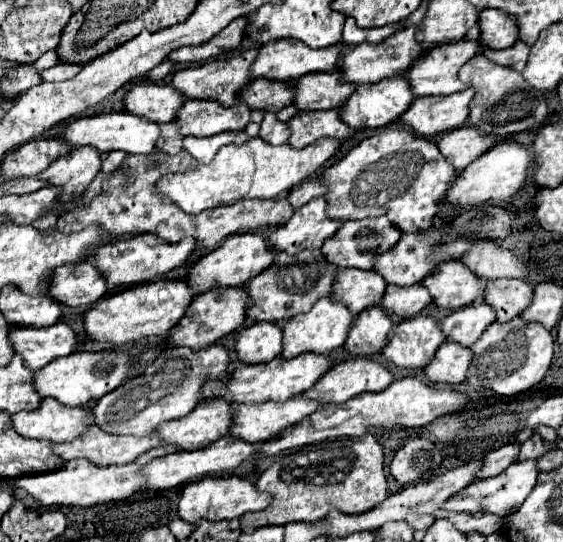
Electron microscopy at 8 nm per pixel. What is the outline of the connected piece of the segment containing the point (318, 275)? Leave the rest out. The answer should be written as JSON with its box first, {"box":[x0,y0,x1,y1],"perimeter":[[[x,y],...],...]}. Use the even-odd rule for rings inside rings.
{"box":[247,249,339,323],"perimeter":[[[305,249],[297,255],[279,253],[275,263],[267,271],[259,273],[255,279],[247,283],[249,295],[253,299],[247,315],[255,321],[281,323],[299,313],[307,313],[319,297],[331,295],[337,271],[339,267],[329,263],[321,249]]]}

